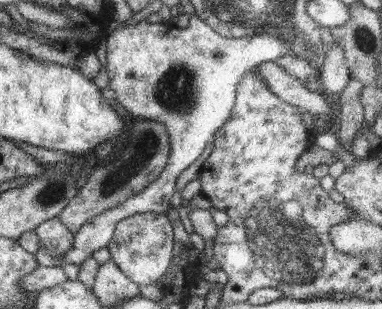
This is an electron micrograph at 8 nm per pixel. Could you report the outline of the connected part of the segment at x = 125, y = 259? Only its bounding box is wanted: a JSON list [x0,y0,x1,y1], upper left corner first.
[107,212,174,285]

